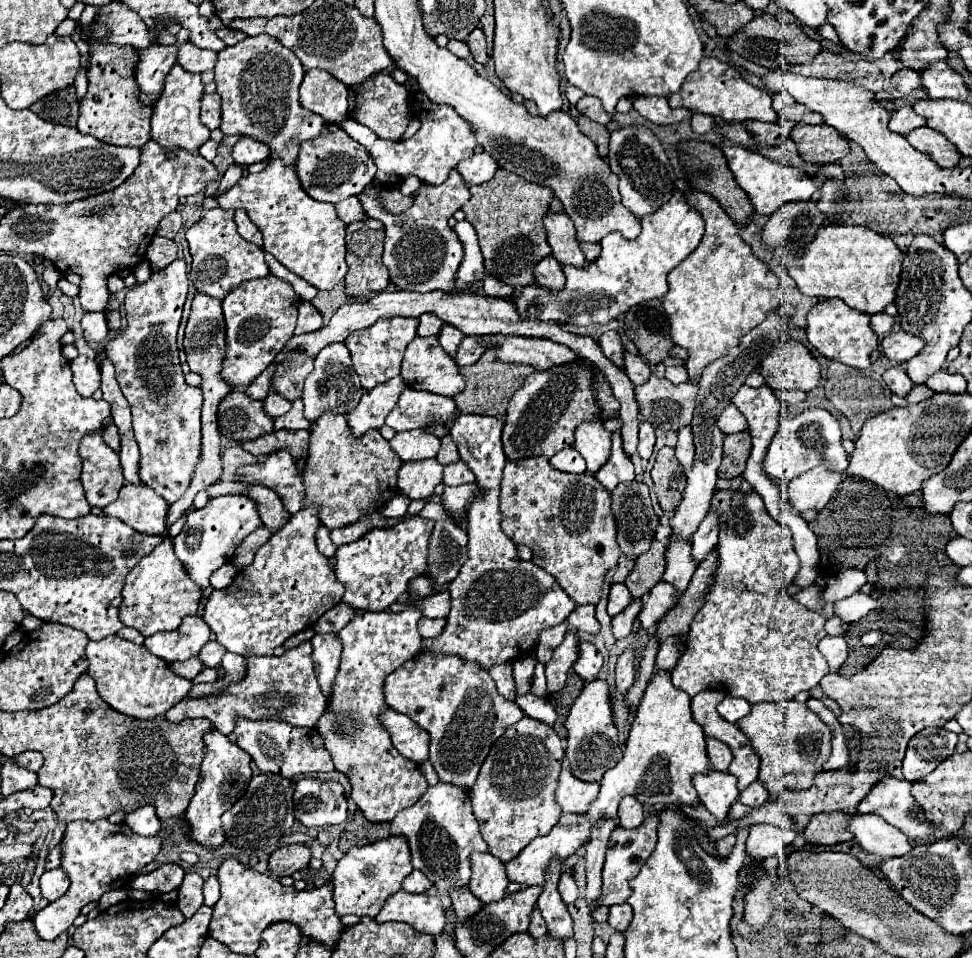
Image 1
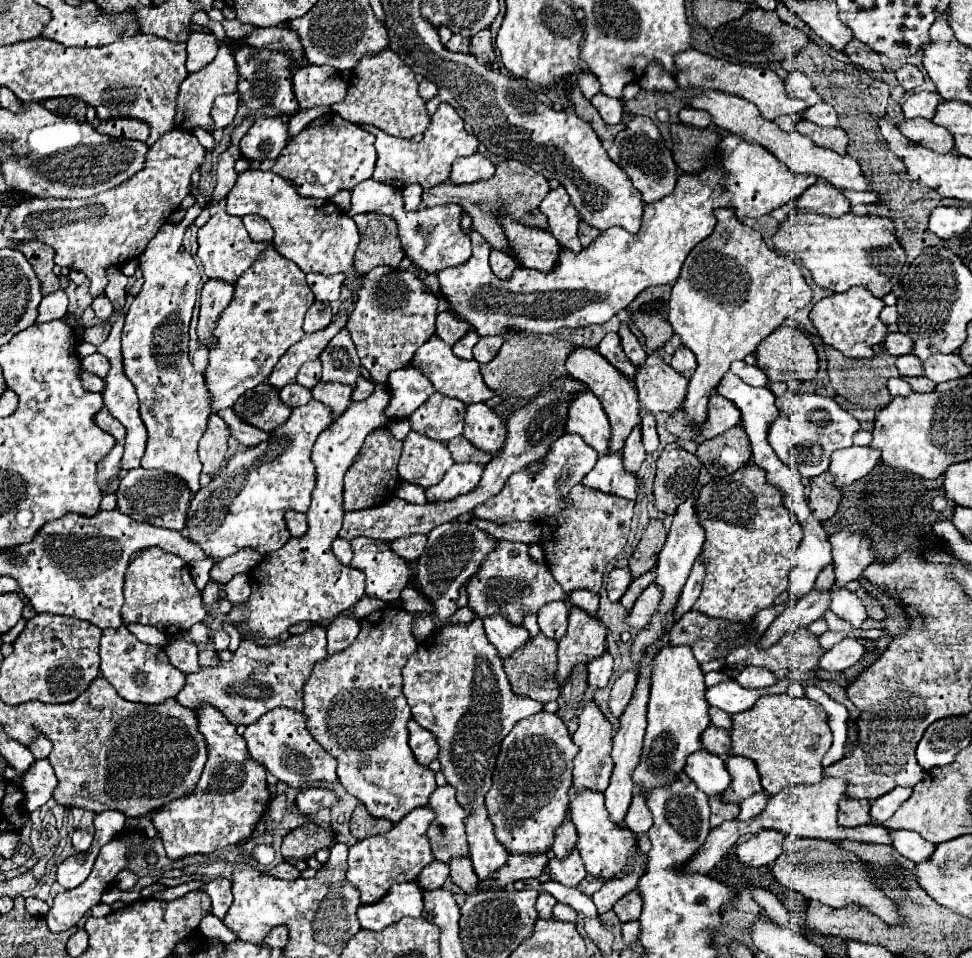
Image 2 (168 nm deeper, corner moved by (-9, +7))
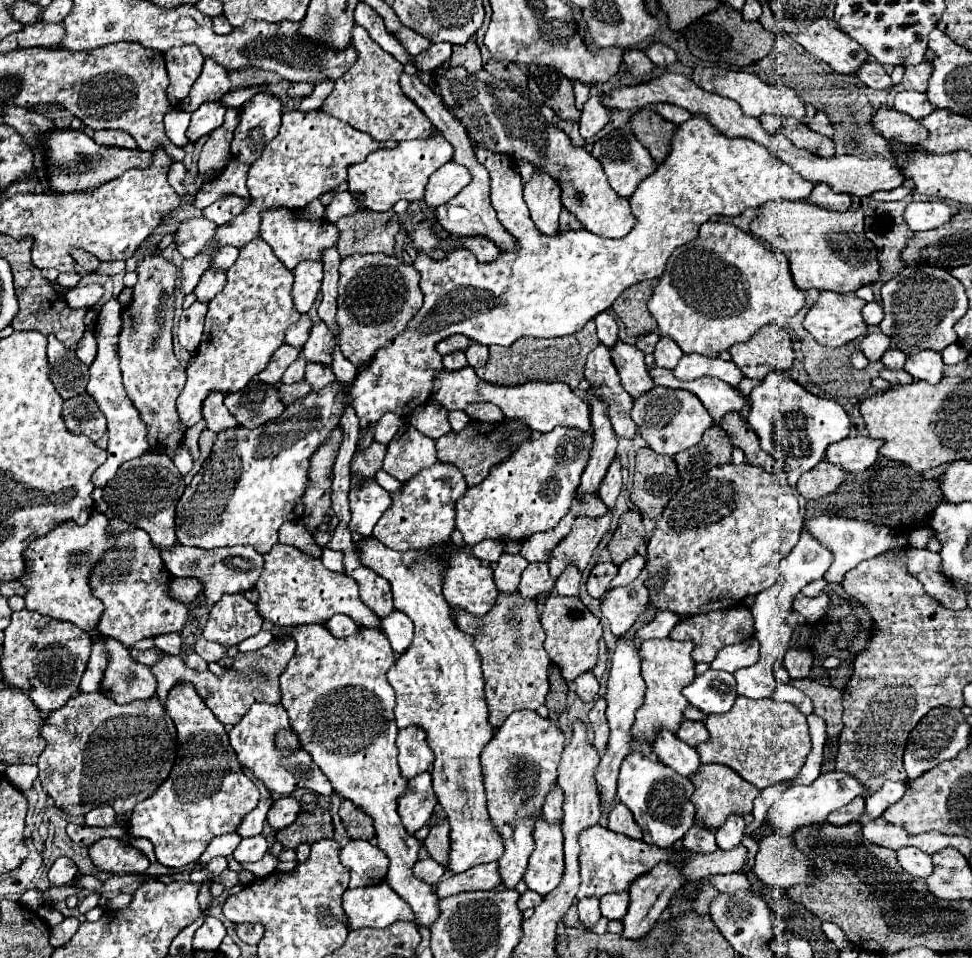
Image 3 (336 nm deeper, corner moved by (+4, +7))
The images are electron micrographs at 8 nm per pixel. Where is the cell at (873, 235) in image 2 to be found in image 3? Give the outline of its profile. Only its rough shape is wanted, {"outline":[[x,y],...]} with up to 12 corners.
{"outline":[[759,207],[751,233],[799,289],[851,293],[881,277],[863,211]]}

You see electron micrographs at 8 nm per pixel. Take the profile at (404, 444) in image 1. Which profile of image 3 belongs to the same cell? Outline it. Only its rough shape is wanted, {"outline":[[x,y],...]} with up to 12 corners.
{"outline":[[395,413],[385,415],[371,427],[373,439],[387,443],[405,423]]}

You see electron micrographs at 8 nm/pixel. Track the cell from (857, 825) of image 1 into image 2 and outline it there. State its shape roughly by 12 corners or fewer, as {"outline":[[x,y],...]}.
{"outline":[[892,831],[892,847],[914,863],[936,849],[912,831]]}

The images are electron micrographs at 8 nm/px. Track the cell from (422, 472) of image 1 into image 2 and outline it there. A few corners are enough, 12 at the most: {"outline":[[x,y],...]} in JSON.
{"outline":[[406,435],[398,473],[420,487],[440,483],[454,459],[444,443]]}

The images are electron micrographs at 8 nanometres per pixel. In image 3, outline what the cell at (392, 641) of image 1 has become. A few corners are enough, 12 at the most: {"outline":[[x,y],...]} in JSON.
{"outline":[[381,629],[279,631],[301,747],[371,815],[387,883],[415,923],[441,913],[411,869],[421,843],[397,799],[395,651]]}

